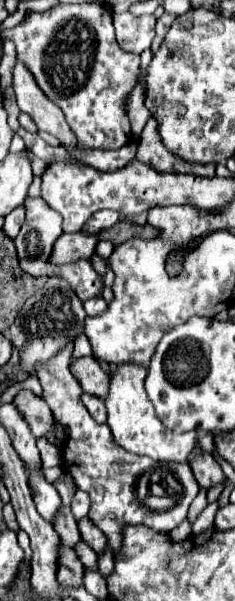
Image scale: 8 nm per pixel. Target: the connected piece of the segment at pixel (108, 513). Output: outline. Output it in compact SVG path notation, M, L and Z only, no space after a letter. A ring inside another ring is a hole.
M73 342L71 346L67 346L67 350L63 350L63 354L55 354L55 358L51 358L51 362L45 362L41 366L35 368L35 376L41 382L43 388L43 400L49 404L49 408L53 410L55 420L59 420L61 424L65 424L69 428L69 438L63 446L63 466L71 472L71 476L75 478L77 488L85 490L91 496L91 510L89 510L89 518L101 528L101 532L107 536L113 552L119 550L121 546L121 528L125 524L145 524L151 526L155 530L173 530L175 526L179 526L189 512L189 504L193 502L193 498L199 492L199 484L195 482L195 476L191 474L191 468L185 462L153 462L151 458L143 458L143 456L135 456L129 454L127 450L123 450L113 438L111 438L111 430L107 424L99 424L91 418L91 414L85 410L83 402L81 402L81 386L76 378L69 370L69 360L73 354ZM151 488L163 488L165 496L159 500L149 500L151 496Z

